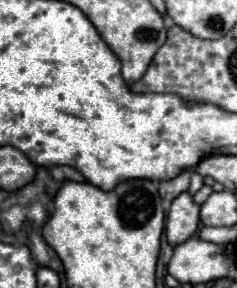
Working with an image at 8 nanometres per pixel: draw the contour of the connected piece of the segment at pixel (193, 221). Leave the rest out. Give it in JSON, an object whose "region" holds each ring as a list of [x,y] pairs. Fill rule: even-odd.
{"region":[[[188,192],[180,194],[166,218],[166,238],[172,246],[184,244],[192,234],[196,234],[200,224],[200,206],[192,200]]]}

